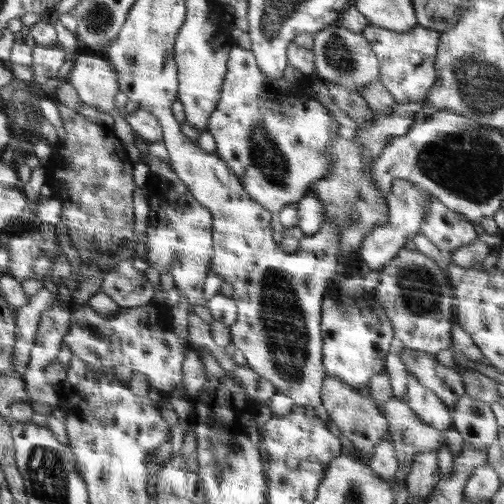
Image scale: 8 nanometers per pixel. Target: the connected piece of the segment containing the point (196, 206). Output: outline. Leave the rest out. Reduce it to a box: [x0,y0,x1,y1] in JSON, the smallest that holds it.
[141,153,213,306]

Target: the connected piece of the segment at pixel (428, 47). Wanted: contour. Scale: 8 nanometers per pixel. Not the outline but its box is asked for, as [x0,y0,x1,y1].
[361,25,440,104]

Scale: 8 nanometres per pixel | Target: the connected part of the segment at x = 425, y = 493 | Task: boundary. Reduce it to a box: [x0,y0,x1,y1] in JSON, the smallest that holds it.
[405,452,439,502]

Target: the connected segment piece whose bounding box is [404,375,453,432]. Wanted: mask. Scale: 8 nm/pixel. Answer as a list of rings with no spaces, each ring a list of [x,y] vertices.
[[[412,375],[407,382],[404,400],[418,419],[441,431],[447,431],[453,424],[451,410],[442,403],[433,390],[424,388]]]

